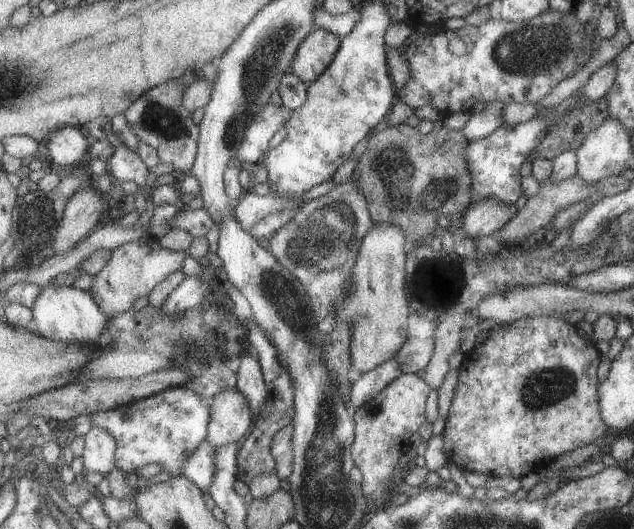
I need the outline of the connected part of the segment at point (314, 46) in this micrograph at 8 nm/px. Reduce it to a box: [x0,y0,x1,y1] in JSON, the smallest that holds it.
[291,29,343,85]

